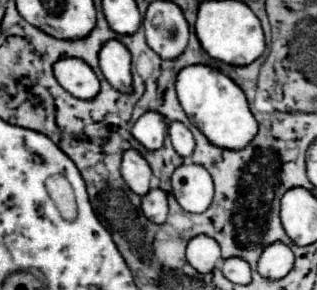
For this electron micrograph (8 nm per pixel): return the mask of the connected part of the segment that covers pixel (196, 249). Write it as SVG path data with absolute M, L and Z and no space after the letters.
M194 236L188 242L186 250L188 262L202 274L212 272L220 260L220 248L216 240L210 240L210 236Z

